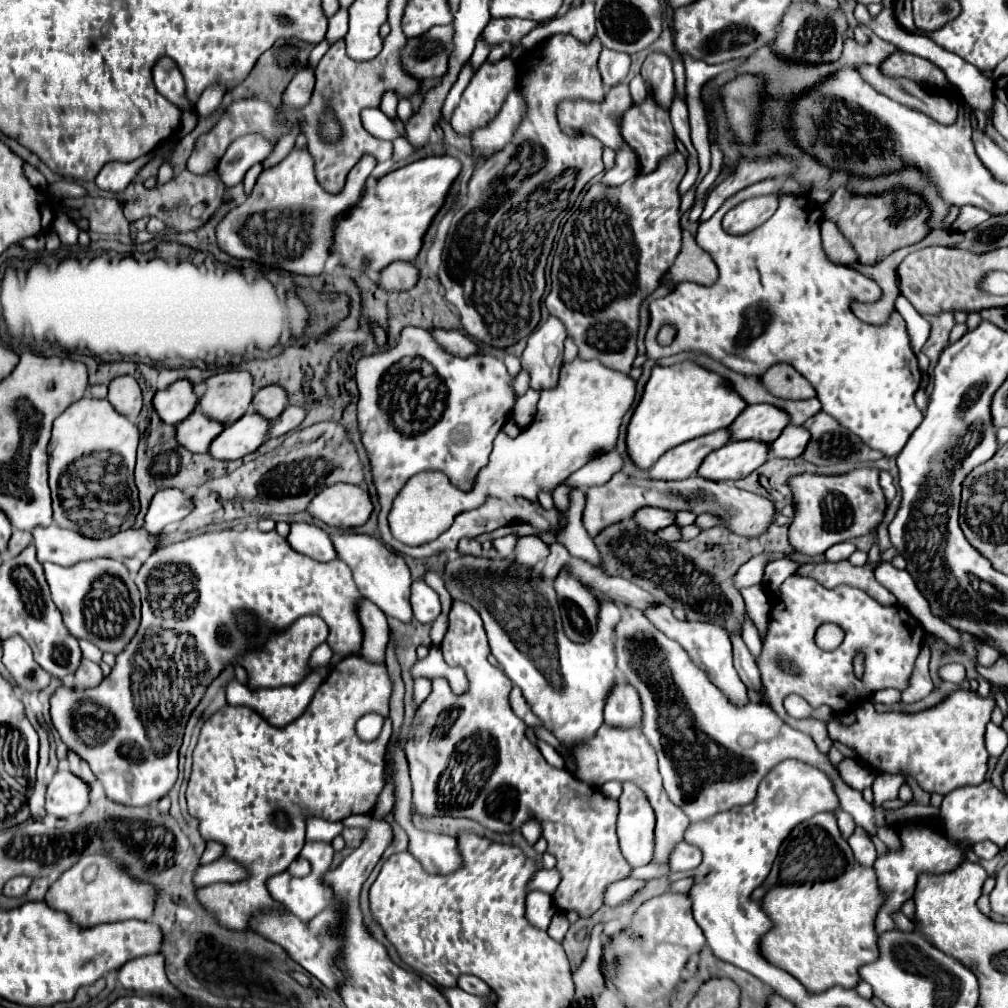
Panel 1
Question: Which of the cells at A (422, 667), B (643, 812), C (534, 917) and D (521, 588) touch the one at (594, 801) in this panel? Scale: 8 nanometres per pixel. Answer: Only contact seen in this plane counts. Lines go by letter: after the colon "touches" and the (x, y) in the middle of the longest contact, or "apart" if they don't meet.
A: touches (442, 656)
B: touches (617, 837)
C: touches (553, 902)
D: touches (480, 617)

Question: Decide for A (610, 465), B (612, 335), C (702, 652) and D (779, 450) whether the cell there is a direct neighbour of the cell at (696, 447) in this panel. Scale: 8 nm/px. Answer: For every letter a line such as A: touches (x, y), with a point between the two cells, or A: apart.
A: apart
B: apart
C: apart
D: apart

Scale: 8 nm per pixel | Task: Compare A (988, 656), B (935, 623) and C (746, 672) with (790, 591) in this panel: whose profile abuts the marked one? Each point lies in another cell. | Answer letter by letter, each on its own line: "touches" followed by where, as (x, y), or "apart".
A: apart
B: touches (912, 616)
C: touches (759, 676)

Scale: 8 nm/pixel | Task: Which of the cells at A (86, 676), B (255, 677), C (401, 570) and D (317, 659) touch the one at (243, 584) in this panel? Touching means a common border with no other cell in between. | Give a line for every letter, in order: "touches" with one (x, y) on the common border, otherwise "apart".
A: touches (87, 688)
B: touches (286, 629)
C: touches (351, 575)
D: touches (330, 647)

